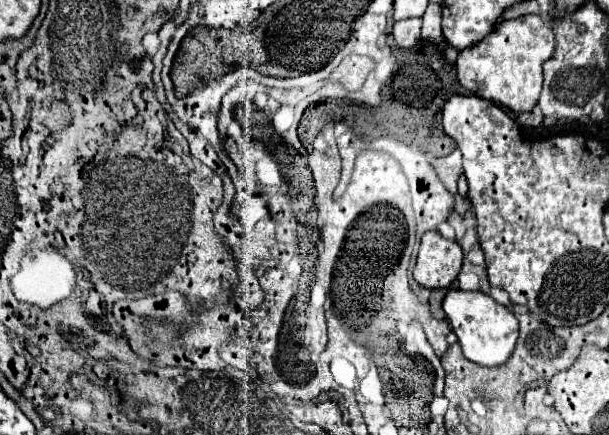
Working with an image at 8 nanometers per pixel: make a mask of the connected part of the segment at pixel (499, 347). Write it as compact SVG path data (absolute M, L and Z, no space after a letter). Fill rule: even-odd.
M451 289L447 293L447 297L443 299L443 311L453 333L459 339L459 345L463 347L463 355L469 361L483 367L499 367L511 357L519 337L519 321L513 311L495 303L489 295L481 291L461 289Z

